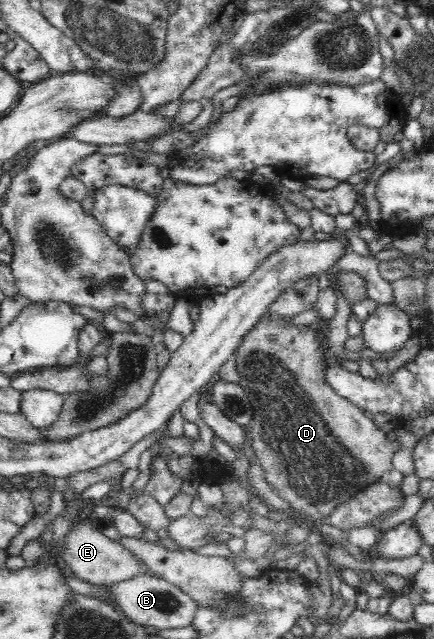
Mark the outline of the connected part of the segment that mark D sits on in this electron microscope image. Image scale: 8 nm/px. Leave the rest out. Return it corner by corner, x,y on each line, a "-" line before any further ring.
265,312
254,328
243,336
233,355
239,384
247,392
253,405
250,423
252,446
265,468
267,480
275,486
279,496
291,504
293,511
286,520
276,522
250,508
249,485
244,478
233,475
219,486
225,502
249,512
251,523
246,529
263,530
266,534
271,534
275,541
283,538
293,524
302,524
303,518
311,518
313,521
323,519
335,507
349,501
360,489
365,489
370,483
387,476
394,469
392,457
400,449
397,440
387,442
386,433
377,428
373,420
367,418
364,410
339,396
331,385
327,384
325,371
329,366
330,357
326,347
327,338
321,333
319,325
292,325
290,318

